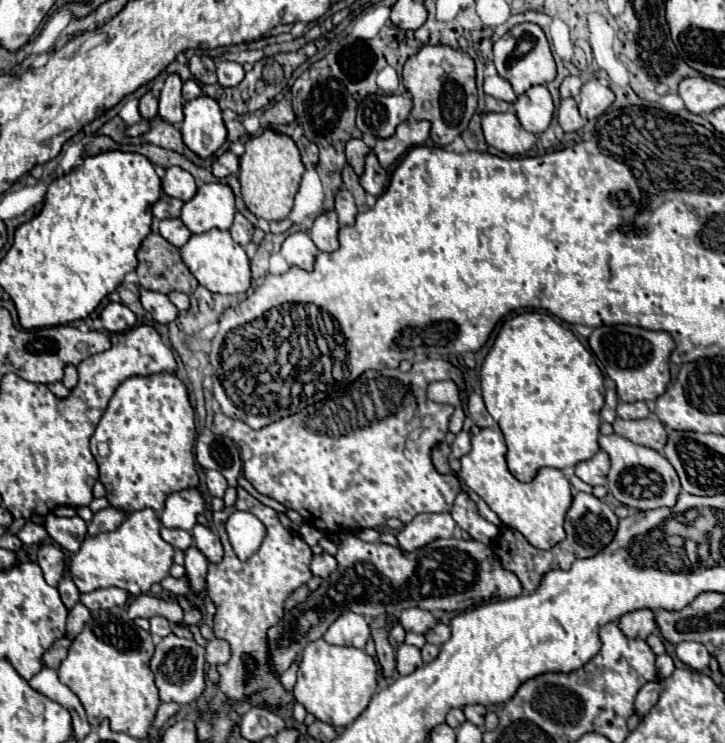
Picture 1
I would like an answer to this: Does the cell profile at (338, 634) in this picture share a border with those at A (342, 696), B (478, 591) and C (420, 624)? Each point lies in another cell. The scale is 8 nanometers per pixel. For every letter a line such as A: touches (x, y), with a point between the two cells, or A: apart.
A: touches (342, 645)
B: touches (342, 614)
C: apart

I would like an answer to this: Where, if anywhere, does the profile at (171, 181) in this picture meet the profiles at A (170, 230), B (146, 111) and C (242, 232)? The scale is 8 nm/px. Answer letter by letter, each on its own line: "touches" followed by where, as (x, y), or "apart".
A: apart
B: apart
C: apart

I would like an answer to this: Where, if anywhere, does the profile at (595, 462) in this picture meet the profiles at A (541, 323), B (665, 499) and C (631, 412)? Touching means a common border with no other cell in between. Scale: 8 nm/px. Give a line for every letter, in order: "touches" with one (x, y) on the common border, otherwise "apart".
A: touches (585, 460)
B: touches (609, 463)
C: apart

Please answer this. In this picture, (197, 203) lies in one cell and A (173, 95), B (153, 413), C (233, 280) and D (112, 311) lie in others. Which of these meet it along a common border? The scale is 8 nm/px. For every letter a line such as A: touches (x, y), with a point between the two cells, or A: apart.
A: apart
B: apart
C: touches (210, 229)
D: apart

